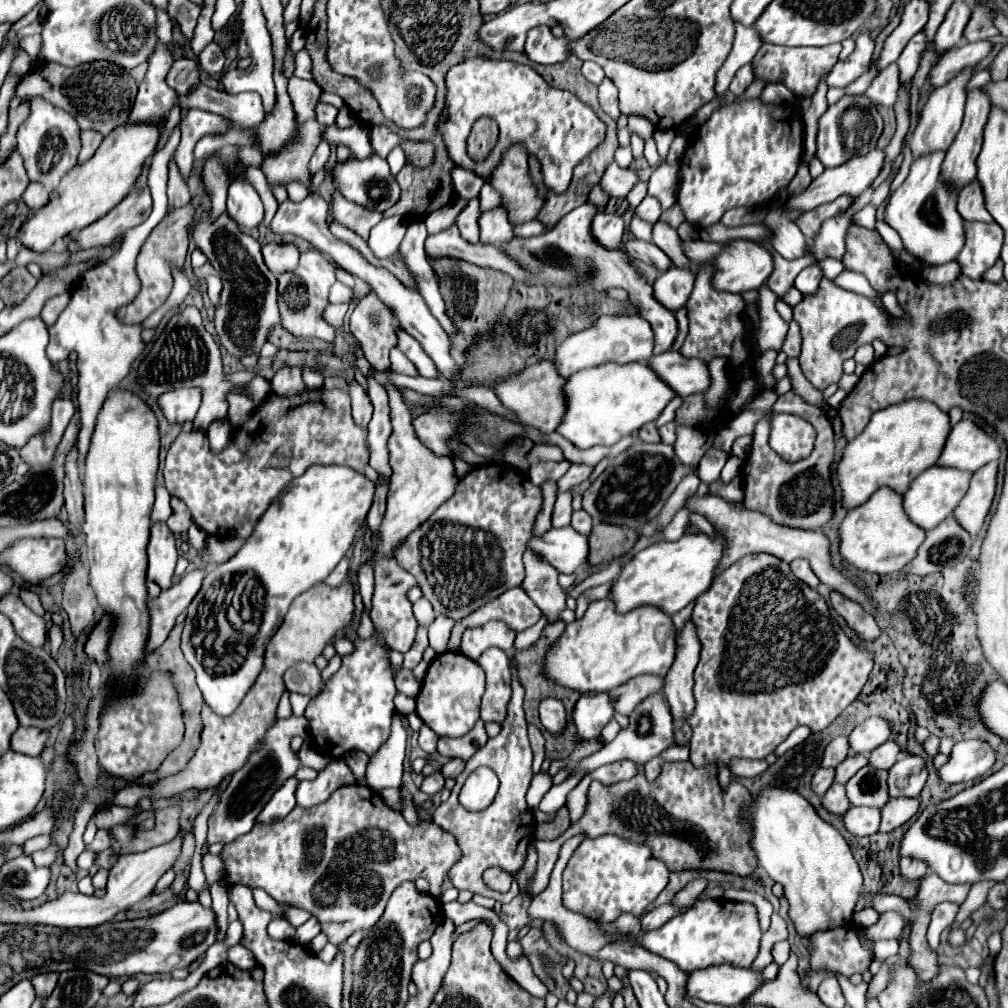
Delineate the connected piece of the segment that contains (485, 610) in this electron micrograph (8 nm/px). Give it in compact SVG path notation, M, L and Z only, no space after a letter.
M512 587L512 589L504 591L500 597L488 601L484 607L470 613L468 617L456 621L456 625L450 633L448 651L454 651L460 645L462 633L468 627L478 627L478 625L484 625L486 621L500 619L500 621L506 621L514 631L522 631L522 629L534 625L540 617L542 617L542 611L532 603L532 599L526 595L526 591L522 587Z

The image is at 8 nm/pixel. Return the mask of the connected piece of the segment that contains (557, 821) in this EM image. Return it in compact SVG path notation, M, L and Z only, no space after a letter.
M558 809L556 817L548 823L540 823L536 827L536 839L556 839L560 837L570 825L570 817L568 817L568 809Z

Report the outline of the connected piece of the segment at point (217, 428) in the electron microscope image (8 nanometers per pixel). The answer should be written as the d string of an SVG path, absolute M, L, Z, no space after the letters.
M226 417L212 421L206 429L212 451L215 453L222 451L230 441L230 433L232 433L232 425L228 423Z

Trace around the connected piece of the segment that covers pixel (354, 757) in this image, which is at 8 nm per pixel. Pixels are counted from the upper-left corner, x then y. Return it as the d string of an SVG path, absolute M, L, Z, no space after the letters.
M354 751L351 756L347 757L347 765L350 767L357 781L365 776L369 759L369 756L362 751Z

